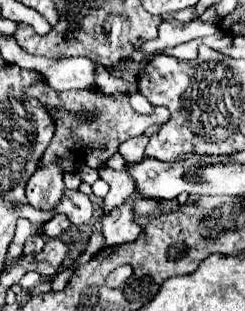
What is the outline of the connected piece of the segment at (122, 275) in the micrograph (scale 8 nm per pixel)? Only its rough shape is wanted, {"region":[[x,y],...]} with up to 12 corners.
{"region":[[121,265],[107,277],[107,287],[117,289],[131,279],[129,265]]}

